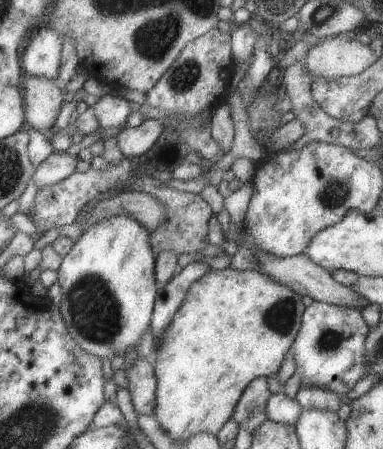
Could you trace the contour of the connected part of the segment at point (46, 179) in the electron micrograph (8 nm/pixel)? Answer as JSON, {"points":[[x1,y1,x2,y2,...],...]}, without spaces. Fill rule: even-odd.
{"points":[[55,150,34,168,31,179,37,188,61,182,75,171,77,160,76,156,69,156,69,154,63,154,61,150]]}

